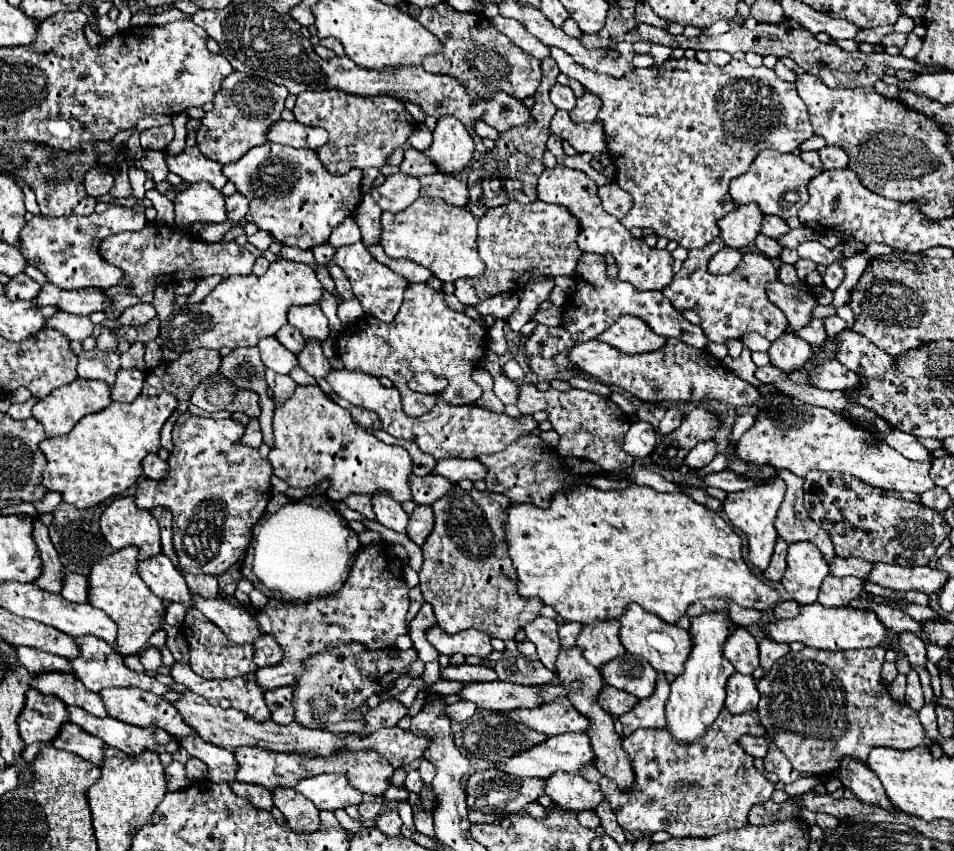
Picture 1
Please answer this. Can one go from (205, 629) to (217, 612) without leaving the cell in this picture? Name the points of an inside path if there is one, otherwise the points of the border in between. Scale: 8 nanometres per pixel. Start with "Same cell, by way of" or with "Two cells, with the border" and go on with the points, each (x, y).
Two cells, with the border (195, 608), (201, 611), (204, 617), (210, 619), (214, 625), (217, 625), (224, 632), (224, 635), (234, 643), (254, 644)

